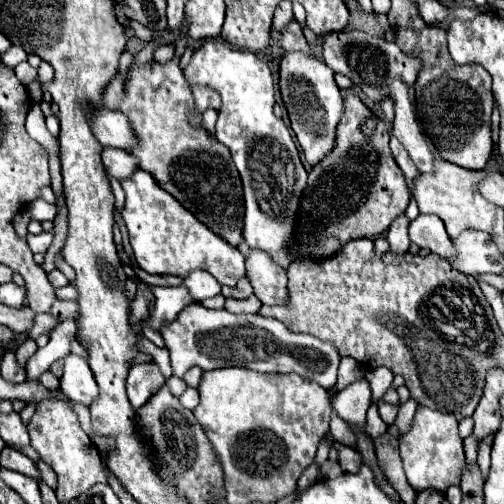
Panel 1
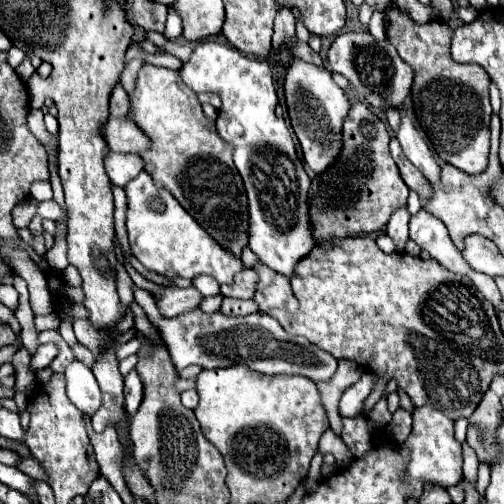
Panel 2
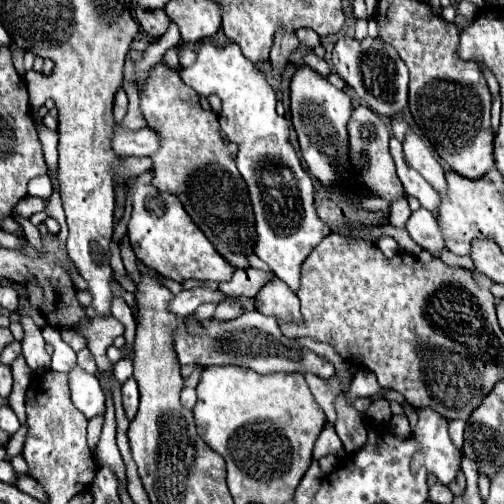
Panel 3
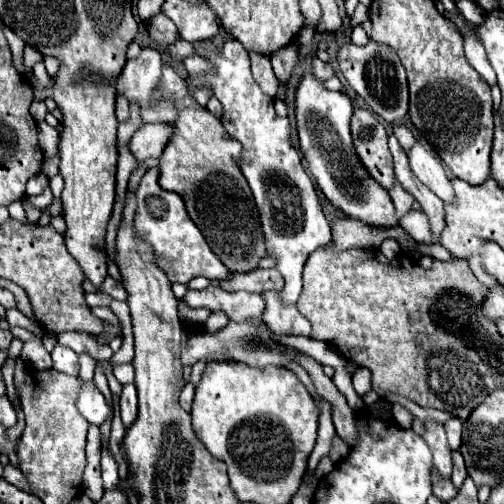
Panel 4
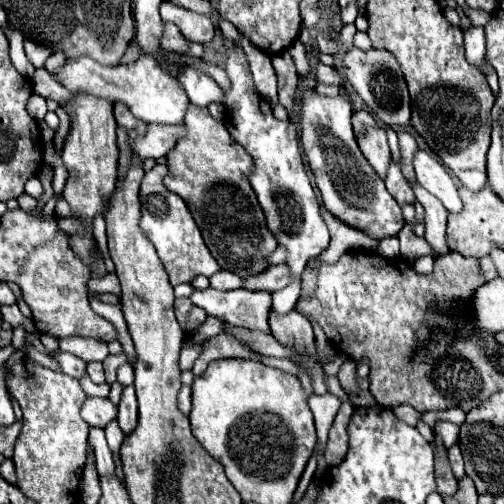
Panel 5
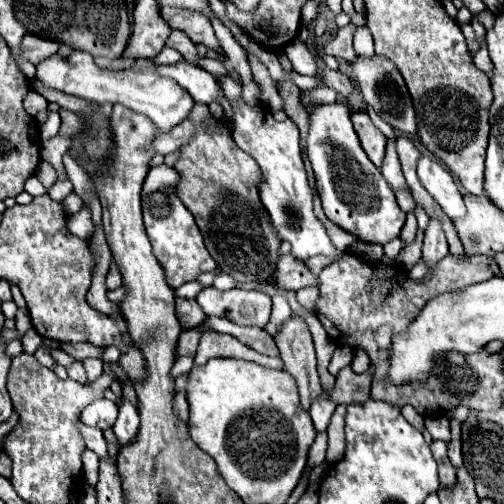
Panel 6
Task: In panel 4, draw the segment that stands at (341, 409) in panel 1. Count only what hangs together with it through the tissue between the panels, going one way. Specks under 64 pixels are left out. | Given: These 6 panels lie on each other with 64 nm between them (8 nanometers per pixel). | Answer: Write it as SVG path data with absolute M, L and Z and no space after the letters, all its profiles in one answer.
M358 368L352 376L352 384L358 396L364 396L366 392L372 390L372 372L368 368Z

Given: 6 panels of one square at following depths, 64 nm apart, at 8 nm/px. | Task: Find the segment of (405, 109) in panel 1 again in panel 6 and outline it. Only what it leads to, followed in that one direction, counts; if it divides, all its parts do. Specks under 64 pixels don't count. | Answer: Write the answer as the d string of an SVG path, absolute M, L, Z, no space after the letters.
M420 156L418 160L418 178L420 184L428 190L428 194L440 204L440 208L446 212L446 216L460 218L464 216L464 200L458 192L458 186L452 178L452 174L434 158Z

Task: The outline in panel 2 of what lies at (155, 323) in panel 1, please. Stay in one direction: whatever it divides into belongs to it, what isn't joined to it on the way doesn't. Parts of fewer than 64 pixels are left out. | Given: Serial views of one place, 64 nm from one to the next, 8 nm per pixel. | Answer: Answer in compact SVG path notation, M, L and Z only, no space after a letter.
M124 256L124 260L126 260L126 272L134 280L134 284L138 288L144 288L144 290L152 292L158 298L158 310L164 318L174 318L178 314L190 310L190 308L196 308L202 302L202 296L198 294L196 288L192 288L192 286L190 288L164 288L164 286L158 286L158 284L146 280L142 274L138 274L130 266L126 256Z

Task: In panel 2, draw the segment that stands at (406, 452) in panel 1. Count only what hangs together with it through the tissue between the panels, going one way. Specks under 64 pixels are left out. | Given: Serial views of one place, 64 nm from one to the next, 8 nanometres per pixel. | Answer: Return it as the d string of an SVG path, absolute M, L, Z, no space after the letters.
M422 406L414 408L414 428L402 448L408 450L408 476L422 480L424 484L440 484L442 488L454 486L462 480L462 446L454 438L454 420L444 416L440 410Z

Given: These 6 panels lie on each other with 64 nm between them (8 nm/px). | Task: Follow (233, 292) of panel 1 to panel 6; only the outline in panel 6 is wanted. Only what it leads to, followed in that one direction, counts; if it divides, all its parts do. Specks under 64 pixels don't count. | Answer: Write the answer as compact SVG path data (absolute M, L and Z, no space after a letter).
M286 254L278 260L276 272L268 284L280 290L300 290L304 286L318 284L318 280L310 274L310 270L302 262L294 260L292 254Z

